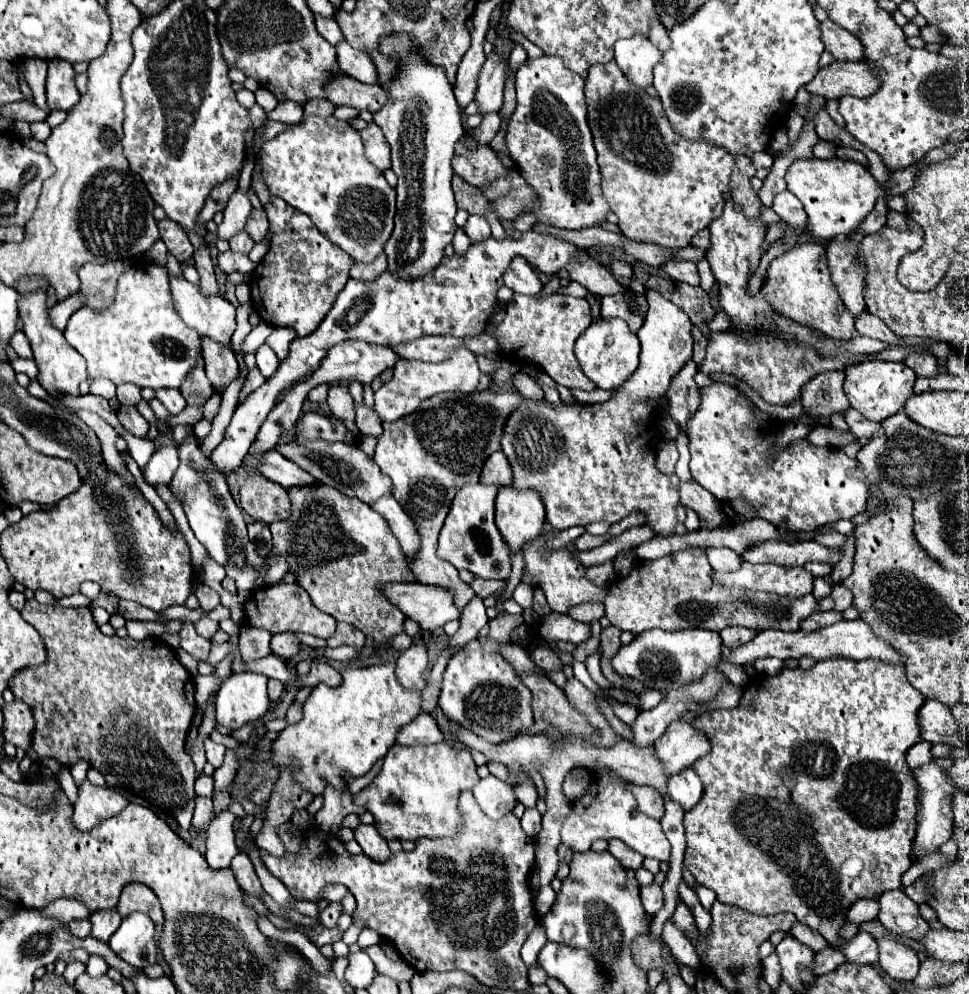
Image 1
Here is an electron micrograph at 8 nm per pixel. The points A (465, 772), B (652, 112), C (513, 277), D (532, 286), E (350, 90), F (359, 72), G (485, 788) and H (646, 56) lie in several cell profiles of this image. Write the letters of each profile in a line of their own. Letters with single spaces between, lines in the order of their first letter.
A
B
C D
E
F
G
H

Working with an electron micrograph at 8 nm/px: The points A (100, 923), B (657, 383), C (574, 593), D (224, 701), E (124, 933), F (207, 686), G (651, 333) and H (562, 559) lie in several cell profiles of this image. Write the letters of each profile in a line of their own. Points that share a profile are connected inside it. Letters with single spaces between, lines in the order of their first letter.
A
B G
C H
D
E
F

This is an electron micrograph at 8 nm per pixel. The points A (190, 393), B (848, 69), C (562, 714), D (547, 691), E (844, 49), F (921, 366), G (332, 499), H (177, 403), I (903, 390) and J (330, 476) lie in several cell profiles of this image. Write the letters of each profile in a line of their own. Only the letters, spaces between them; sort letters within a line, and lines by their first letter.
A
B
C D
E
F
G
H
I
J

